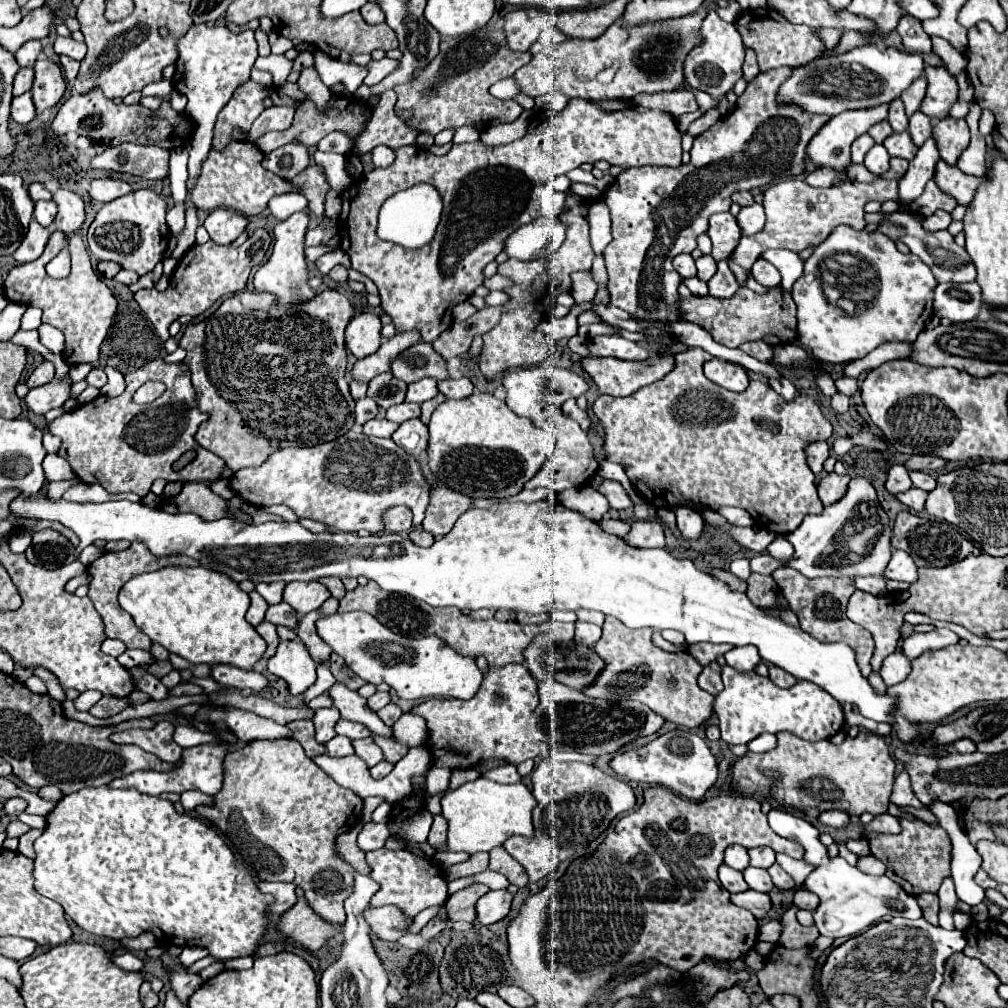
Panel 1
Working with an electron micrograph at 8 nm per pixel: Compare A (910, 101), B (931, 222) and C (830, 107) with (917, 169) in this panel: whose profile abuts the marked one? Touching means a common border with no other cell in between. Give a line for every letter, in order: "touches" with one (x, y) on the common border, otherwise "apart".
A: apart
B: apart
C: apart

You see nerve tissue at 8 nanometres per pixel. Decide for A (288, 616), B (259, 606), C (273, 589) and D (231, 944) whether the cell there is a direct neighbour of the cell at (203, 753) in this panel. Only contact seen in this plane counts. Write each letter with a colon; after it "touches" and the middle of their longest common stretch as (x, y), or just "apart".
A: apart
B: apart
C: apart
D: touches (132, 788)

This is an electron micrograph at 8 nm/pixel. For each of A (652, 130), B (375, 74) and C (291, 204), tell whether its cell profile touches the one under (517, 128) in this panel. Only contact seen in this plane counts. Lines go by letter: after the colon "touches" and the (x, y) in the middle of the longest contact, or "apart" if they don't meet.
A: touches (508, 142)
B: apart
C: apart

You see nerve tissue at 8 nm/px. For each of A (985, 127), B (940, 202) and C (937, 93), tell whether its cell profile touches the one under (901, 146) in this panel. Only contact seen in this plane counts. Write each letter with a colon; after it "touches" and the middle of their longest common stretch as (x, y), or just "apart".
A: apart
B: apart
C: apart

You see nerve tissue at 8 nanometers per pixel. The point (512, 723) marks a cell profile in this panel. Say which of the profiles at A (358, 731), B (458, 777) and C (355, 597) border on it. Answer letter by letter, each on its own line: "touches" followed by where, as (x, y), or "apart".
A: apart
B: touches (465, 768)
C: touches (507, 664)

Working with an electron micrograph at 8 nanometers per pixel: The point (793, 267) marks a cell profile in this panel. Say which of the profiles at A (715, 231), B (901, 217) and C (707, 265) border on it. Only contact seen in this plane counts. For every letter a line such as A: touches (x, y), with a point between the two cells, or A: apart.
A: apart
B: apart
C: apart

